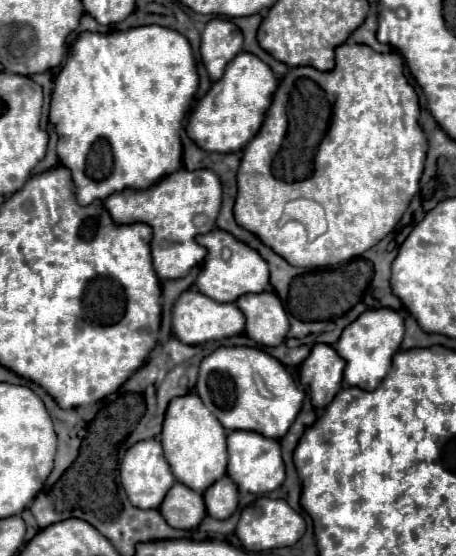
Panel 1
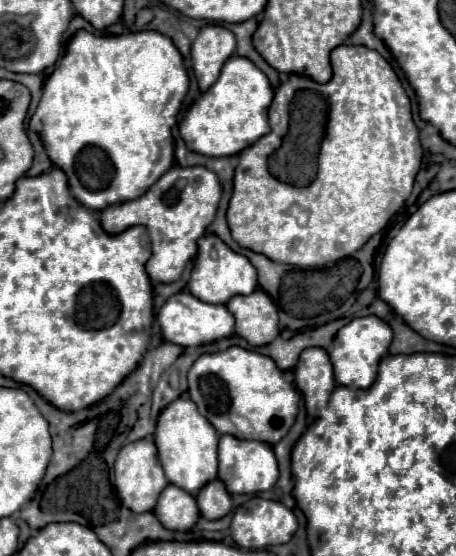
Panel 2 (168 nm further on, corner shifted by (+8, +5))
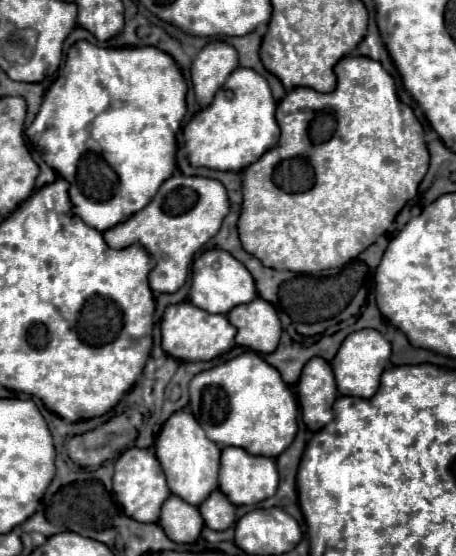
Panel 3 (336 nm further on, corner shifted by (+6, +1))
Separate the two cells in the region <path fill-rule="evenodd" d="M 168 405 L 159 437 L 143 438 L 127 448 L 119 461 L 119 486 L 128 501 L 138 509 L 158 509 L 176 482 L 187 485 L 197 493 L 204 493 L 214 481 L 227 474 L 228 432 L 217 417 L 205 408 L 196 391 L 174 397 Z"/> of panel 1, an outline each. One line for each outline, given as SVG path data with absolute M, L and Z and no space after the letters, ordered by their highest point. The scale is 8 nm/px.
M195 390L187 395L174 397L164 414L165 419L159 435L165 460L170 465L176 482L187 485L197 493L204 493L214 481L227 474L227 434L223 425L214 417Z
M159 437L140 440L135 445L127 448L122 460L119 461L117 469L119 486L126 494L126 498L134 507L138 509L158 509L161 502L172 485L176 483L176 479L171 472L170 465L165 460Z

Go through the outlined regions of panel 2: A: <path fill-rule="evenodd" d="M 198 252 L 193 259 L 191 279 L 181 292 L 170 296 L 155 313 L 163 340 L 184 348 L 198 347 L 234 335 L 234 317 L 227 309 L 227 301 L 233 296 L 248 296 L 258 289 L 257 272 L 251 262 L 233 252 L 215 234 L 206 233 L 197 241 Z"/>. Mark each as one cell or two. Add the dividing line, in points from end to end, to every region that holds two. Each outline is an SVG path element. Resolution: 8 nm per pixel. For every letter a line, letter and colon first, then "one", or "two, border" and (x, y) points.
A: two, border (186, 289), (197, 298), (208, 303), (222, 303), (225, 305)

